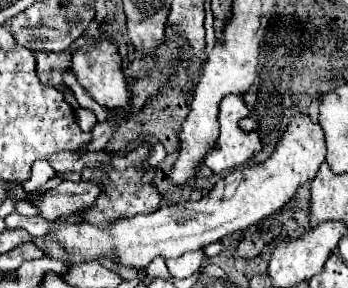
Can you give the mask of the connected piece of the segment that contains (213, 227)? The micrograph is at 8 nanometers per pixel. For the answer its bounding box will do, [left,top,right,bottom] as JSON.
[34,114,326,268]

